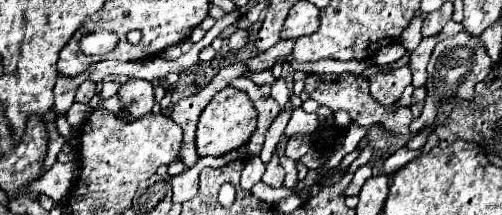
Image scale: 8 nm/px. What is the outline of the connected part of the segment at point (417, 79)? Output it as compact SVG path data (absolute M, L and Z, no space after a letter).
M438 34L430 38L422 38L420 46L410 52L410 70L412 70L412 86L422 86L426 82L426 64L430 60L430 54L434 46L438 44Z

